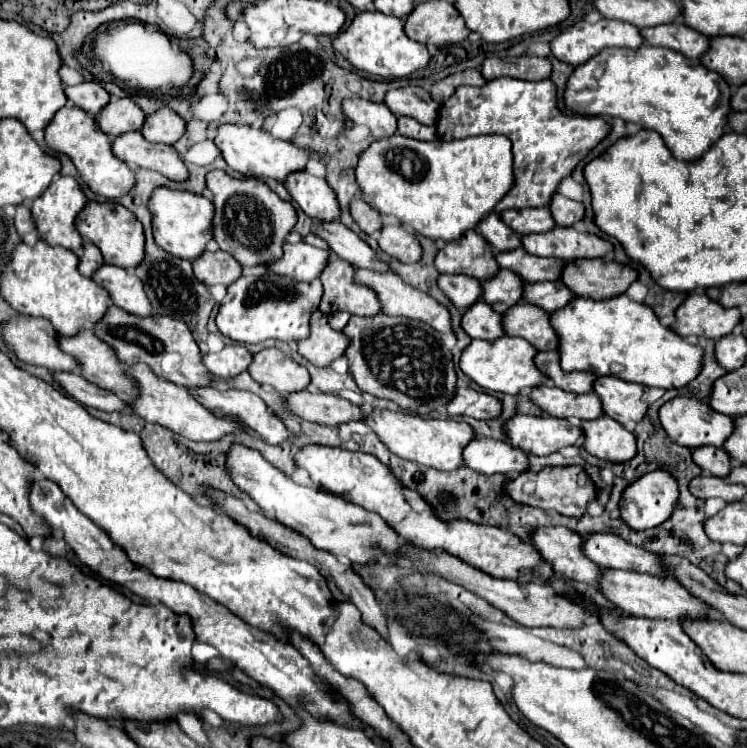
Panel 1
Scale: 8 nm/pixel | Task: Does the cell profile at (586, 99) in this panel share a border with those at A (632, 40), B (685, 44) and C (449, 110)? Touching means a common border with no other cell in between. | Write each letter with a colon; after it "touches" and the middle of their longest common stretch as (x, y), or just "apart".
A: touches (605, 48)
B: touches (672, 50)
C: touches (583, 115)

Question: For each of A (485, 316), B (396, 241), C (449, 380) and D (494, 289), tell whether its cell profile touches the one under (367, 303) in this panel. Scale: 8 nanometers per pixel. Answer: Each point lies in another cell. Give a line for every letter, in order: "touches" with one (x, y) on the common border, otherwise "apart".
A: apart
B: apart
C: touches (366, 316)
D: apart

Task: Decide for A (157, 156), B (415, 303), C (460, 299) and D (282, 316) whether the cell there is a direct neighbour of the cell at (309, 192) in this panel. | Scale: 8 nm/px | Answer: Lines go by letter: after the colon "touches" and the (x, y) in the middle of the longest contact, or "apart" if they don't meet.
A: apart
B: apart
C: apart
D: apart

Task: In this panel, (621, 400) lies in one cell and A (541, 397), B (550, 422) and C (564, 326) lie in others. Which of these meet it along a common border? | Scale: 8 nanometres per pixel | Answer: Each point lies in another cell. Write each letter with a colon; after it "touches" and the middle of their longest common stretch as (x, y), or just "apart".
A: touches (599, 402)
B: apart
C: touches (621, 379)

